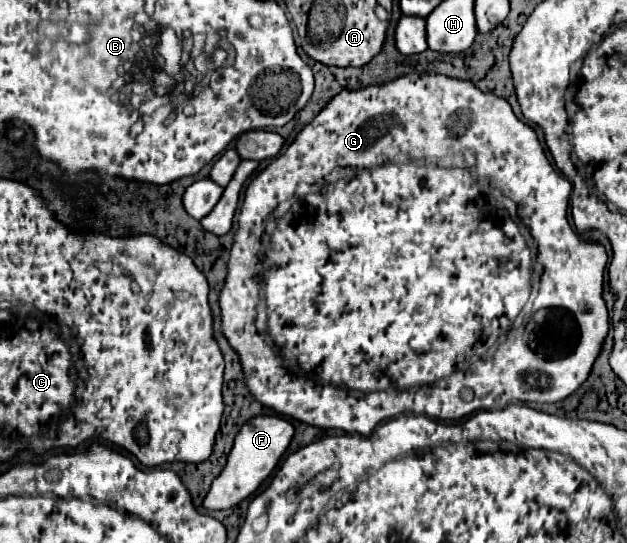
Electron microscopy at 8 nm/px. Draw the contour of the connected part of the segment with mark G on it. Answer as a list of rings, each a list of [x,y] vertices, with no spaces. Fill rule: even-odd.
[[[426,72],[426,74],[406,74],[406,76],[398,76],[398,78],[394,78],[394,80],[390,80],[390,82],[384,82],[384,84],[376,84],[376,86],[366,86],[366,88],[358,88],[358,90],[342,90],[342,92],[340,92],[340,94],[336,94],[336,96],[334,96],[334,98],[332,98],[332,100],[330,100],[330,102],[328,102],[328,104],[326,104],[326,106],[324,106],[324,108],[322,108],[322,110],[320,110],[320,112],[318,112],[318,116],[316,116],[316,118],[314,118],[314,120],[312,120],[312,122],[310,122],[310,124],[306,124],[306,126],[304,126],[304,128],[302,128],[302,130],[300,130],[300,132],[298,132],[298,136],[296,136],[296,140],[294,140],[294,142],[292,142],[292,144],[290,144],[290,146],[288,146],[288,148],[286,148],[286,152],[284,152],[284,154],[278,154],[278,156],[276,156],[276,158],[274,158],[274,160],[272,160],[272,162],[270,162],[270,164],[268,164],[268,166],[266,166],[266,168],[264,168],[264,170],[262,170],[262,172],[260,172],[260,174],[258,174],[258,176],[256,176],[256,178],[254,178],[254,180],[252,180],[252,182],[250,182],[250,184],[248,184],[248,188],[246,188],[246,194],[244,194],[244,204],[242,204],[242,206],[241,206],[241,208],[240,208],[240,213],[239,213],[239,217],[238,217],[238,232],[236,232],[236,238],[234,238],[234,241],[233,241],[233,244],[232,244],[232,247],[231,247],[231,250],[230,250],[230,256],[229,256],[229,260],[228,260],[228,263],[227,263],[227,271],[228,271],[228,273],[227,273],[227,276],[226,276],[226,284],[224,284],[224,288],[222,288],[222,292],[220,292],[220,308],[222,308],[222,334],[224,334],[224,338],[226,338],[226,340],[228,340],[228,344],[230,344],[230,346],[232,346],[232,348],[234,348],[234,350],[236,350],[236,354],[238,354],[238,358],[240,358],[240,364],[242,364],[242,370],[244,370],[244,380],[246,380],[246,388],[248,388],[248,390],[250,390],[250,394],[252,394],[252,396],[254,396],[254,400],[256,400],[256,402],[260,402],[260,404],[262,404],[262,406],[268,406],[268,408],[272,408],[272,410],[274,410],[274,412],[278,412],[278,414],[282,414],[282,416],[286,416],[286,418],[294,418],[294,420],[300,420],[300,422],[304,422],[304,424],[310,424],[310,426],[316,426],[316,428],[322,428],[322,430],[328,430],[328,428],[338,428],[338,430],[344,430],[344,432],[356,432],[356,434],[362,434],[362,436],[368,436],[368,434],[370,434],[370,432],[372,432],[372,430],[374,430],[374,426],[364,426],[364,414],[370,414],[370,412],[368,412],[368,406],[370,406],[370,400],[372,400],[372,392],[388,392],[388,390],[396,390],[396,396],[398,396],[398,400],[390,400],[390,404],[384,404],[384,406],[386,406],[386,408],[384,408],[384,414],[386,414],[386,416],[396,416],[396,414],[402,414],[402,412],[408,412],[408,410],[410,410],[410,408],[408,408],[408,406],[410,406],[410,398],[412,398],[412,412],[416,412],[416,414],[426,414],[426,416],[430,416],[430,418],[436,418],[436,420],[460,420],[460,418],[464,418],[464,416],[468,416],[468,414],[472,414],[472,412],[474,412],[474,410],[498,410],[498,408],[502,408],[502,406],[506,406],[506,404],[513,404],[513,403],[538,403],[538,404],[550,404],[550,403],[555,403],[555,402],[560,402],[560,400],[564,400],[564,398],[568,398],[568,396],[570,396],[570,394],[574,394],[574,392],[576,392],[576,390],[578,390],[578,388],[580,388],[580,386],[582,386],[582,384],[584,384],[584,382],[586,382],[586,380],[588,380],[588,374],[590,374],[590,370],[592,370],[592,366],[594,366],[594,362],[596,362],[596,358],[598,358],[598,354],[600,354],[600,350],[602,350],[602,344],[604,344],[604,340],[606,340],[606,336],[608,336],[608,308],[606,308],[606,302],[604,302],[604,298],[602,298],[602,284],[604,284],[604,266],[606,266],[606,260],[608,260],[608,256],[606,256],[606,250],[604,250],[604,246],[602,246],[602,244],[598,244],[598,242],[594,242],[594,240],[590,240],[590,238],[584,238],[584,236],[582,236],[582,234],[578,234],[578,232],[576,232],[576,230],[572,230],[572,226],[570,226],[570,224],[568,224],[568,216],[566,216],[566,210],[568,210],[568,198],[570,198],[570,192],[572,192],[572,184],[570,184],[570,182],[568,182],[568,180],[566,180],[566,178],[564,178],[564,176],[560,176],[560,174],[558,174],[558,172],[556,172],[556,170],[554,170],[554,168],[552,168],[552,166],[550,166],[550,162],[548,162],[548,158],[546,158],[546,154],[544,154],[544,148],[542,148],[542,146],[540,146],[540,142],[538,142],[538,136],[536,136],[536,132],[534,132],[534,130],[532,130],[532,128],[530,128],[530,126],[528,126],[528,124],[524,124],[524,122],[520,122],[520,120],[518,120],[518,118],[516,118],[516,116],[514,116],[514,112],[512,112],[512,106],[510,106],[510,104],[508,104],[508,102],[506,102],[506,98],[502,98],[502,96],[488,96],[488,94],[486,94],[486,92],[482,92],[482,90],[480,90],[480,88],[476,88],[476,84],[474,84],[474,82],[470,82],[470,80],[458,80],[458,78],[452,78],[452,76],[444,76],[444,74],[430,74],[430,72]],[[336,166],[352,166],[352,168],[354,168],[354,174],[350,174],[350,176],[344,176],[344,178],[340,178],[340,180],[336,180],[336,182],[334,182],[334,184],[324,184],[324,186],[328,186],[328,188],[332,188],[332,190],[320,190],[320,192],[318,192],[318,198],[320,198],[320,202],[318,202],[318,210],[314,210],[314,214],[312,214],[312,218],[310,218],[310,220],[292,220],[292,218],[286,218],[286,216],[280,216],[280,218],[274,218],[274,224],[276,224],[276,228],[274,228],[274,230],[272,230],[272,232],[270,232],[270,238],[268,238],[268,244],[266,244],[266,250],[263,250],[263,249],[262,249],[262,234],[264,234],[264,230],[266,230],[266,220],[268,220],[268,218],[272,218],[272,210],[274,210],[274,206],[276,206],[276,204],[278,204],[278,202],[282,202],[282,200],[288,200],[288,198],[290,198],[290,196],[292,196],[292,192],[294,192],[294,190],[296,190],[296,186],[298,186],[298,182],[308,182],[308,184],[318,184],[318,182],[322,182],[322,180],[324,180],[324,178],[326,178],[326,176],[328,176],[328,174],[330,174],[330,172],[332,172],[332,170],[334,170],[334,168],[336,168]],[[480,174],[483,174],[483,175],[482,175],[482,176],[484,176],[484,180],[487,180],[487,181],[488,181],[488,182],[489,182],[489,183],[490,183],[490,184],[492,184],[492,186],[494,186],[494,188],[498,188],[498,190],[500,190],[500,192],[502,192],[502,194],[504,194],[504,196],[508,196],[508,198],[512,198],[512,200],[514,200],[514,202],[516,202],[516,204],[518,204],[518,216],[520,216],[520,218],[522,218],[522,224],[524,224],[524,226],[528,226],[528,228],[530,228],[530,232],[532,232],[532,236],[534,236],[534,238],[536,238],[536,240],[538,240],[538,246],[540,246],[540,250],[538,250],[538,256],[534,256],[534,252],[532,252],[532,248],[530,248],[530,244],[528,244],[528,240],[526,240],[526,238],[524,238],[524,236],[522,236],[522,232],[520,232],[520,224],[518,224],[518,222],[516,222],[516,220],[514,220],[514,218],[512,218],[512,216],[510,216],[510,214],[508,214],[508,212],[506,212],[506,210],[504,210],[504,206],[502,206],[502,204],[500,204],[500,202],[498,202],[498,200],[496,200],[496,198],[494,198],[494,196],[492,196],[492,194],[490,194],[490,192],[492,192],[492,186],[490,186],[490,184],[488,184],[488,182],[486,182],[486,184],[482,184],[482,182],[480,182],[480,180],[478,180],[478,178],[476,178],[476,177],[477,177],[477,176],[479,176],[479,175],[480,175]],[[536,260],[538,260],[538,262],[542,262],[542,264],[544,264],[544,272],[542,272],[542,276],[540,276],[540,290],[538,290],[538,298],[542,298],[542,300],[540,300],[540,302],[544,302],[544,306],[532,306],[532,318],[530,318],[530,324],[528,324],[528,326],[526,326],[526,332],[524,332],[524,334],[523,334],[523,328],[519,328],[519,329],[516,329],[516,330],[514,330],[514,332],[512,332],[512,333],[511,333],[511,334],[510,334],[510,330],[512,330],[512,324],[514,324],[514,320],[516,320],[516,316],[518,316],[518,314],[520,314],[520,310],[522,310],[522,308],[524,308],[524,304],[526,304],[526,302],[528,302],[528,298],[530,298],[530,292],[532,292],[532,280],[534,280],[534,278],[532,278],[532,272],[534,272],[534,262],[536,262]],[[263,287],[264,287],[264,296],[266,296],[266,310],[268,310],[268,330],[266,330],[266,334],[268,334],[268,338],[270,338],[270,340],[272,340],[272,342],[270,342],[270,341],[269,341],[269,339],[268,339],[268,338],[267,338],[267,335],[266,335],[266,334],[265,334],[265,333],[263,333],[263,332],[259,332],[259,331],[258,331],[258,330],[256,330],[256,326],[254,326],[254,318],[256,318],[256,304],[258,304],[258,302],[259,302],[259,301],[260,301],[260,291],[261,291],[261,297],[262,297],[262,294],[263,294]],[[490,346],[496,346],[496,352],[493,352],[493,355],[492,355],[492,357],[488,357],[488,358],[487,358],[487,361],[478,361],[478,360],[484,360],[484,356],[486,356],[486,352],[488,352],[488,348],[490,348]],[[274,352],[276,352],[276,354],[278,354],[278,356],[280,356],[280,358],[282,358],[282,360],[280,360],[280,362],[278,362],[278,360],[276,360],[276,354],[274,354]],[[288,362],[290,362],[290,364],[292,364],[292,366],[296,366],[296,370],[300,370],[300,372],[302,372],[302,376],[298,376],[298,378],[296,378],[296,374],[294,374],[294,370],[292,370],[292,368],[290,368],[290,366],[288,366]],[[462,388],[472,388],[472,390],[474,390],[474,400],[470,400],[470,402],[466,402],[466,400],[462,400],[462,398],[460,398],[460,390],[462,390]]]

